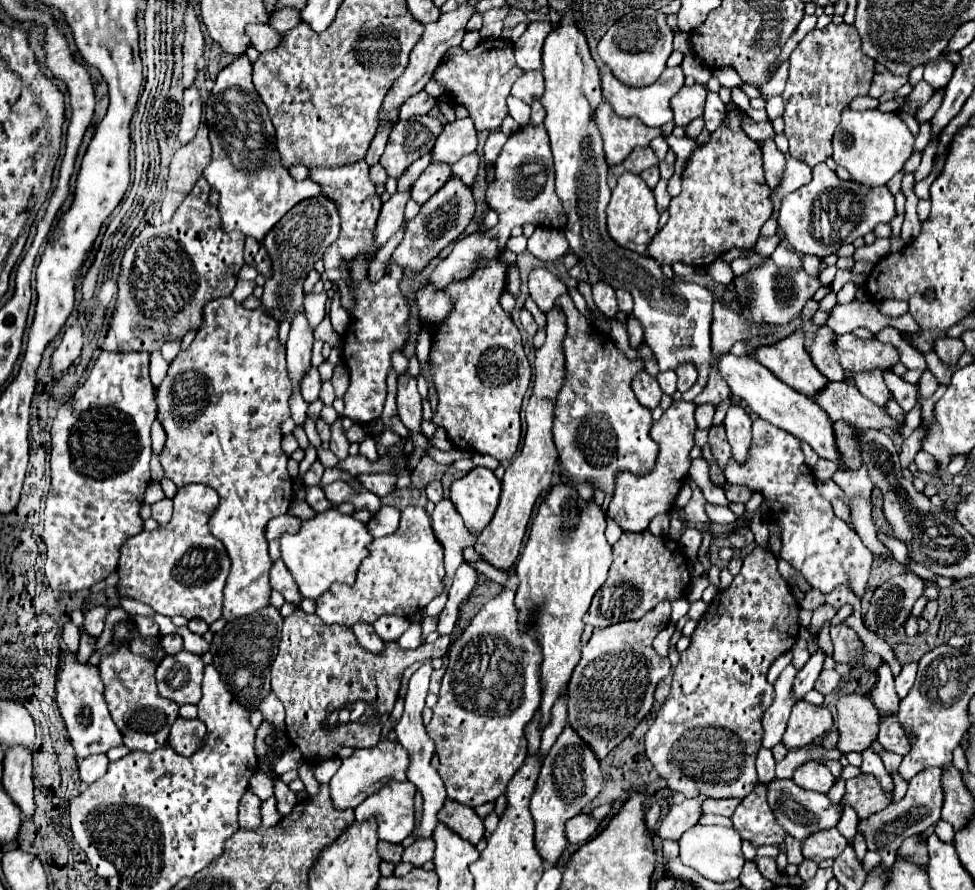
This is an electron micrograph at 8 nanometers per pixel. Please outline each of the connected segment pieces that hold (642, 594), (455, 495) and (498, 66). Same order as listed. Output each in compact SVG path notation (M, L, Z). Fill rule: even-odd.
M648 530L638 534L624 532L612 546L612 556L614 562L608 580L594 594L592 606L584 616L586 624L604 628L624 620L638 620L662 600L674 602L684 596L690 582L688 560L672 540L666 540L666 536L652 536Z
M476 466L450 486L450 500L456 504L464 524L472 532L480 534L496 512L500 490L502 482L496 478L496 474L490 468Z
M494 39L482 40L474 50L464 50L462 46L454 46L452 50L448 50L448 54L444 54L440 66L434 70L434 80L446 90L446 94L456 104L462 104L470 112L470 118L474 120L476 130L482 132L482 130L498 130L500 128L504 116L508 114L506 98L510 96L510 88L522 74L524 74L524 70L520 70L520 66L516 66L512 42Z

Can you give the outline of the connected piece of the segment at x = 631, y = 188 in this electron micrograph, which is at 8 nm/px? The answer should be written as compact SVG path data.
M624 172L618 178L618 186L612 190L612 200L606 208L608 214L608 232L612 234L612 238L628 250L634 250L638 254L644 254L648 244L652 242L654 234L658 232L658 210L654 204L654 194L652 190L644 184L644 180L636 174Z

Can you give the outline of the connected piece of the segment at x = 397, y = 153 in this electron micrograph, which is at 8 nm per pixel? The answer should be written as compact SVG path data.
M416 116L404 122L400 120L392 128L386 150L380 158L380 164L386 168L388 176L400 178L414 160L428 154L440 130L442 122L432 116Z

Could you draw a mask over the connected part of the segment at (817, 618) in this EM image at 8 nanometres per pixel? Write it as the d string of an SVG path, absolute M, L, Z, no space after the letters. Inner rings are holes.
M822 604L822 606L818 606L816 610L814 610L814 616L812 616L812 622L810 622L810 626L808 626L808 630L810 630L810 640L816 640L816 632L820 630L820 626L826 622L826 620L832 620L832 616L836 614L836 610L830 606L830 604Z

